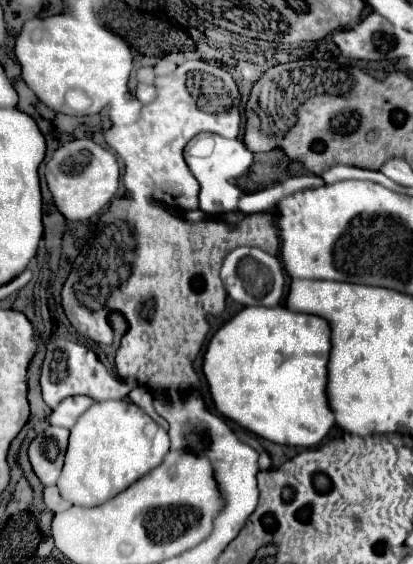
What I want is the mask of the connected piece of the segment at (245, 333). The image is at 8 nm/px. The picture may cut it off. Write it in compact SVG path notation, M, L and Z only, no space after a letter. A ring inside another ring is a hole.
M247 306L221 326L211 338L203 372L219 412L243 428L287 446L317 446L335 426L335 412L327 396L327 364L331 352L331 326L315 314L291 312L283 306Z

